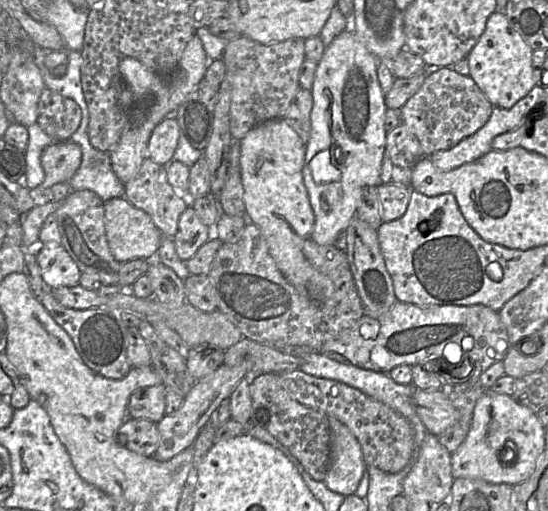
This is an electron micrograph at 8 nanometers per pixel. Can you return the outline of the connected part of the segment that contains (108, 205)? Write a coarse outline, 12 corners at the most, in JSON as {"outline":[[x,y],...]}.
{"outline":[[125,197],[105,202],[117,261],[156,258],[163,234]]}

